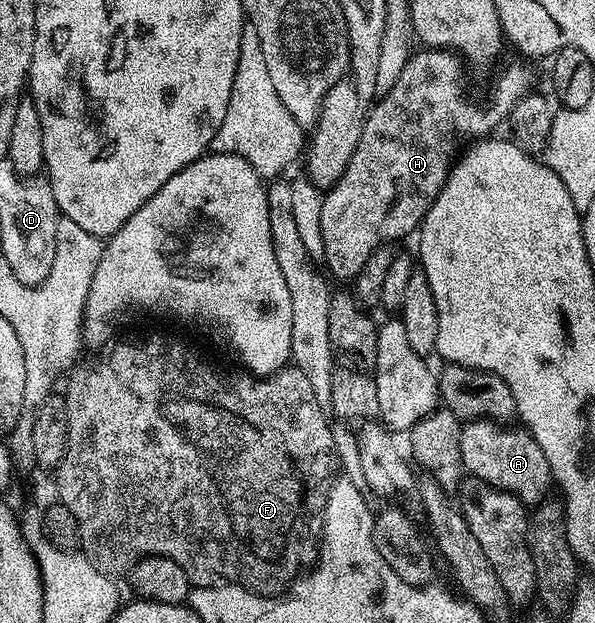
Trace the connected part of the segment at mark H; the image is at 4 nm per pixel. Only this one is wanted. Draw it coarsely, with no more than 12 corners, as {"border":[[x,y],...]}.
{"border":[[412,52],[323,193],[326,272],[354,282],[416,232],[451,174],[532,92],[522,60],[487,106],[464,62]]}

